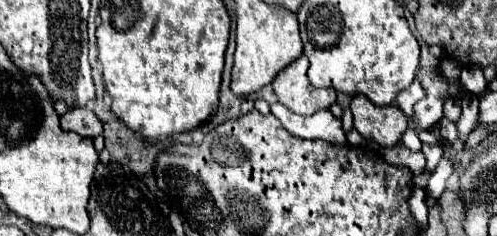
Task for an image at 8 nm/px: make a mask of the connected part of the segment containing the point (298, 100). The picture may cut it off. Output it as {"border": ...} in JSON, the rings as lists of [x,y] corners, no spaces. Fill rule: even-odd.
{"border":[[[301,54],[289,66],[285,66],[273,80],[273,90],[283,106],[291,112],[309,116],[317,110],[329,108],[337,100],[333,88],[315,88],[307,78],[307,58]]]}

